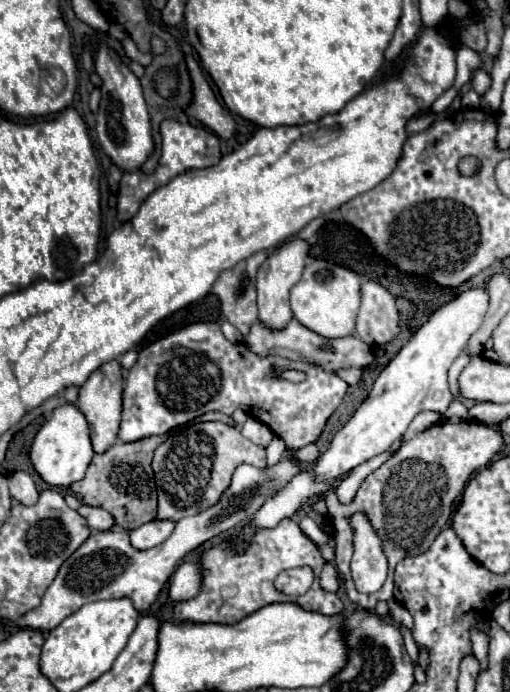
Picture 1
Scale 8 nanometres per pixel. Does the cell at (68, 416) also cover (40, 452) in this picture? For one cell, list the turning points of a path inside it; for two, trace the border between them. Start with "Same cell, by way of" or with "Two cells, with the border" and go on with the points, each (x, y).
Same cell, by way of (68, 430), (40, 440)

